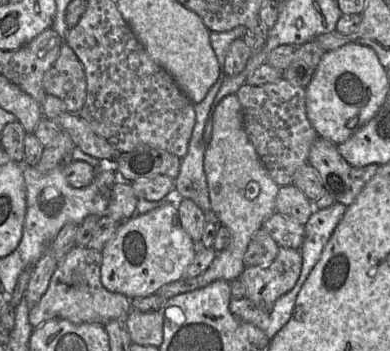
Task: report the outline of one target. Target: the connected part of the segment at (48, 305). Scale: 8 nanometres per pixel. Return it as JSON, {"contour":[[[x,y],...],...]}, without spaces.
{"contour":[[[74,247],[61,261],[50,279],[46,293],[29,310],[29,323],[36,329],[45,322],[65,319],[74,324],[106,325],[112,320],[124,319],[131,309],[131,299],[110,292],[101,283],[101,252],[88,247]]]}

